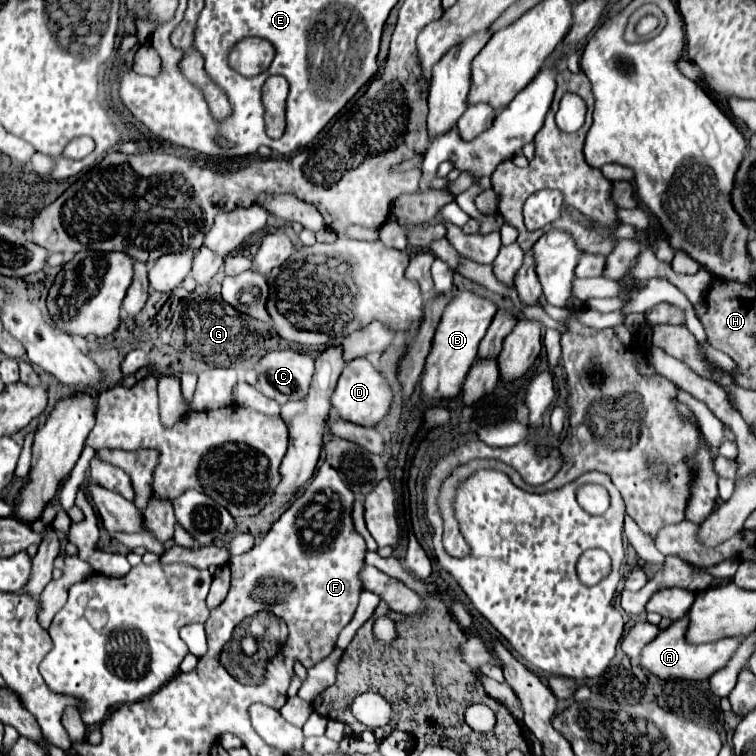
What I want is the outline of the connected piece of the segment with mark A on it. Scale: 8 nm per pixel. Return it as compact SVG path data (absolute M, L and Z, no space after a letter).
M688 616L674 620L668 628L660 630L658 636L646 644L646 648L640 654L640 664L654 674L660 680L670 680L670 678L678 678L678 680L706 680L710 678L714 672L718 672L720 668L724 668L730 660L730 656L736 652L738 648L738 638L722 638L718 642L708 642L708 644L698 644L698 646L690 646L690 642L686 642L684 632L686 632L686 624L688 624Z

